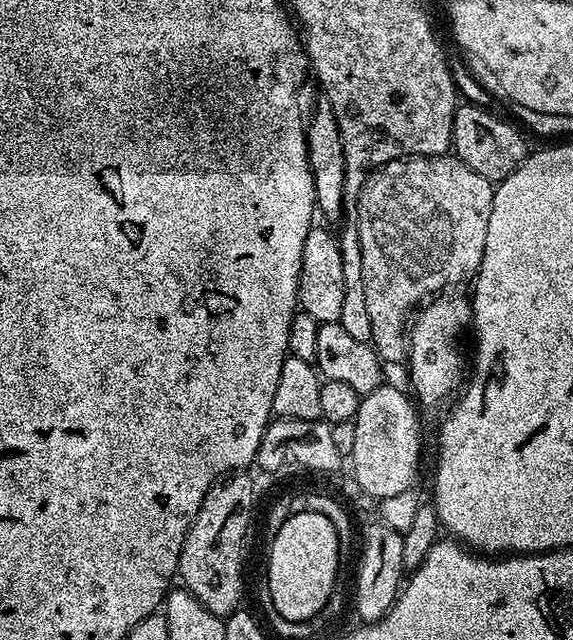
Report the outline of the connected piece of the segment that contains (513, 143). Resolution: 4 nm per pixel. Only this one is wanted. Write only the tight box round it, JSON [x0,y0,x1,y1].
[452,103,525,183]

